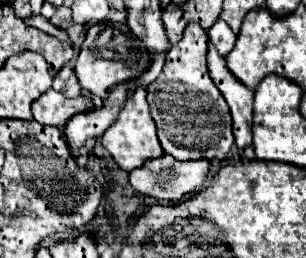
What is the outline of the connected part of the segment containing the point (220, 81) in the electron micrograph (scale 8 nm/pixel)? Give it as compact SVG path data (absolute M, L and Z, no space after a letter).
M210 46L208 50L208 68L214 84L226 98L232 120L234 120L234 138L236 146L244 150L246 146L252 144L252 102L254 102L254 92L246 90L244 84L238 84L234 76L230 76L230 70L226 68L226 62L214 48Z

